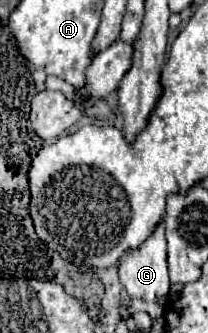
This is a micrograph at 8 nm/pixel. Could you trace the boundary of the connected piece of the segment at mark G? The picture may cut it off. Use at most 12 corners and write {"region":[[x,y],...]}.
{"region":[[164,221],[128,249],[120,281],[132,299],[170,291]]}

